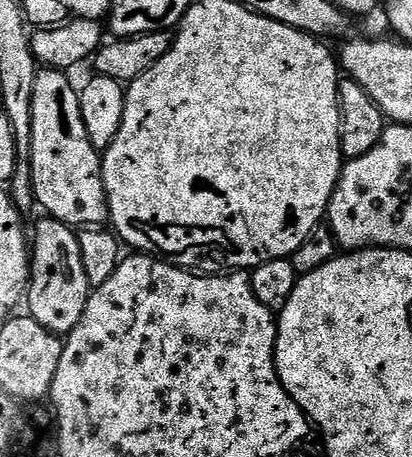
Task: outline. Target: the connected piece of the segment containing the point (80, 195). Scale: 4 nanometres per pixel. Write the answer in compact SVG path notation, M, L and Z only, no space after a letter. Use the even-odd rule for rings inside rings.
M38 69L31 96L31 160L33 166L33 197L48 217L74 228L101 228L109 222L109 201L101 175L102 155L87 136L83 124L81 95L78 87L69 83L70 75L60 70Z

